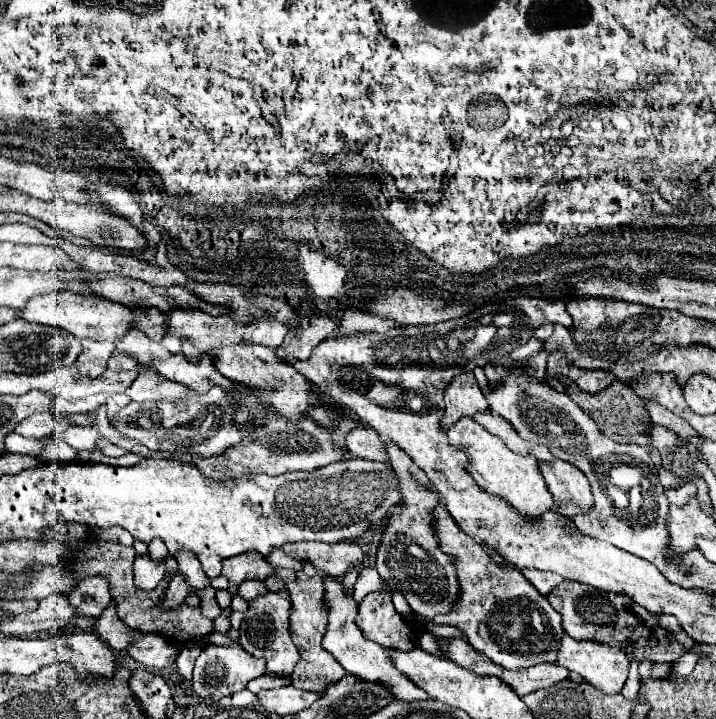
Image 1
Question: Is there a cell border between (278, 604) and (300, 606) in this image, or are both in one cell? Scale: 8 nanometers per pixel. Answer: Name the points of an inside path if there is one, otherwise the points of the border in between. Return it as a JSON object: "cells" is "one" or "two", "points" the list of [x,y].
{"cells":"two","points":[[285,591],[291,600],[289,631],[291,632],[293,643],[295,643],[299,652],[299,661],[296,662],[290,676]]}

